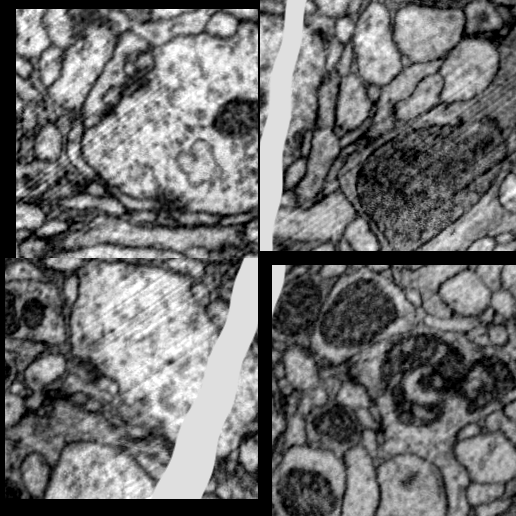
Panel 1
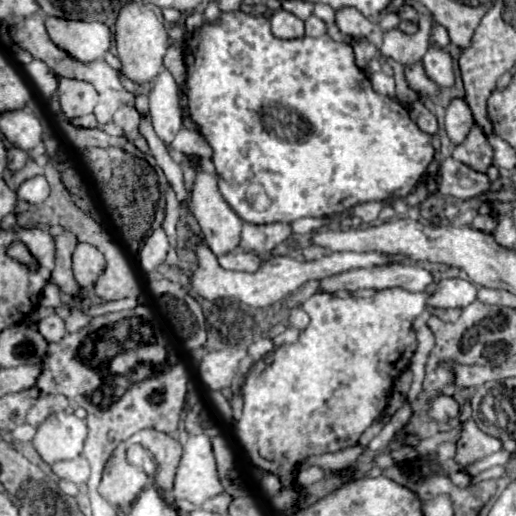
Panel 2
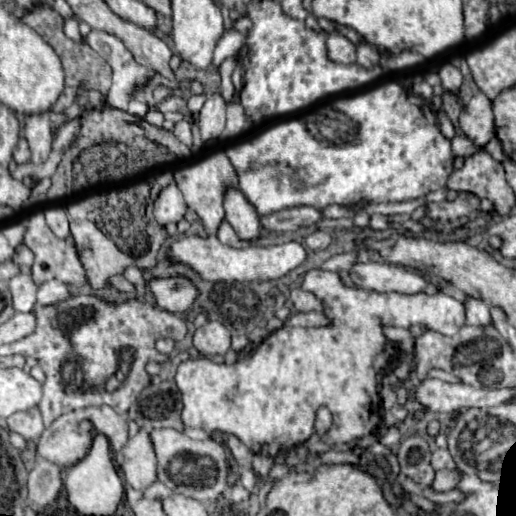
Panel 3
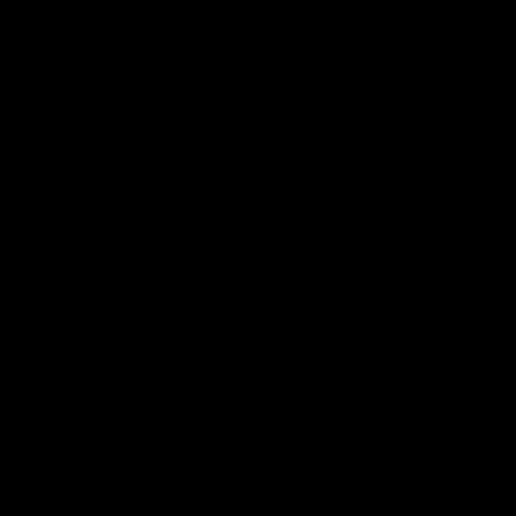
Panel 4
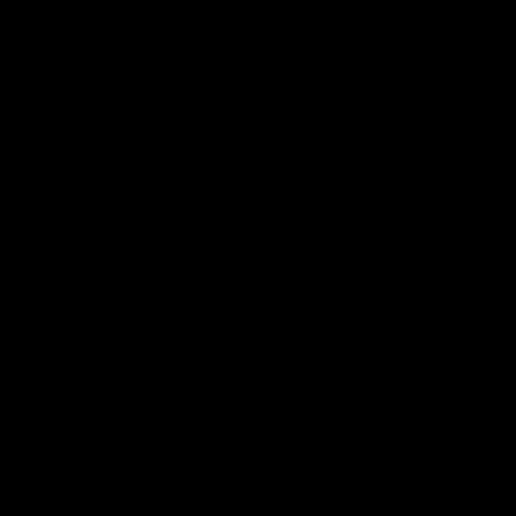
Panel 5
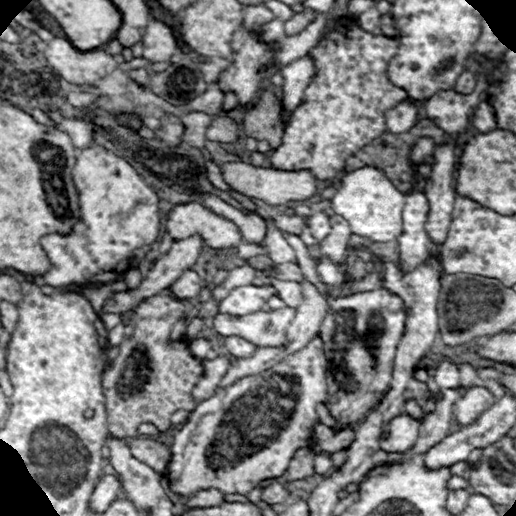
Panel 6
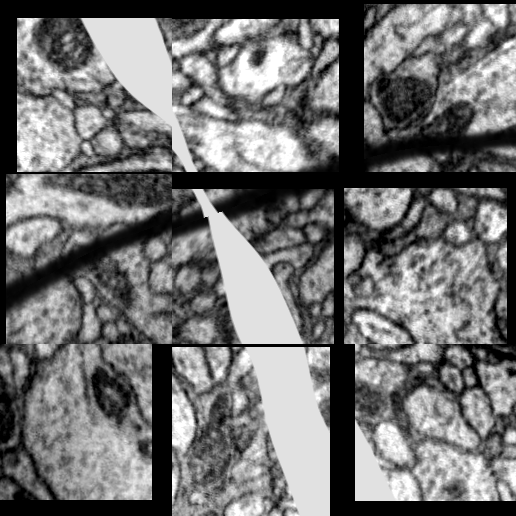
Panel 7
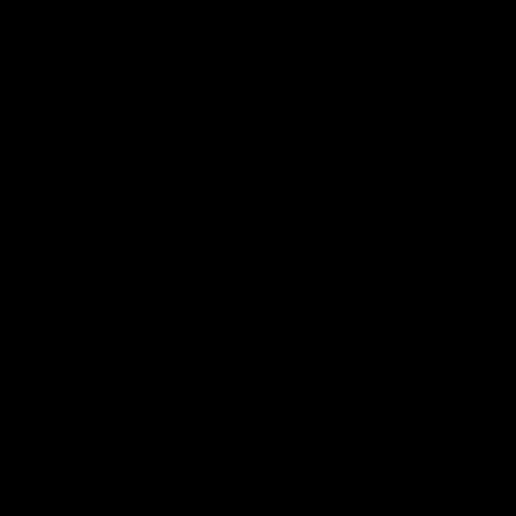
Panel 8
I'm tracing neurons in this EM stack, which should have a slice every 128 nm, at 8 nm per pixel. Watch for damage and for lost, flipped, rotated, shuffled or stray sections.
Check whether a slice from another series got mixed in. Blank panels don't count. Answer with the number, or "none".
none

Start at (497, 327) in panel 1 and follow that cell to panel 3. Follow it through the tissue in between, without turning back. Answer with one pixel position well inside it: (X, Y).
(24, 289)

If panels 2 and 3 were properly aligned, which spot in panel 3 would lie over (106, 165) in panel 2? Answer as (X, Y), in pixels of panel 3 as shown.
(152, 153)

